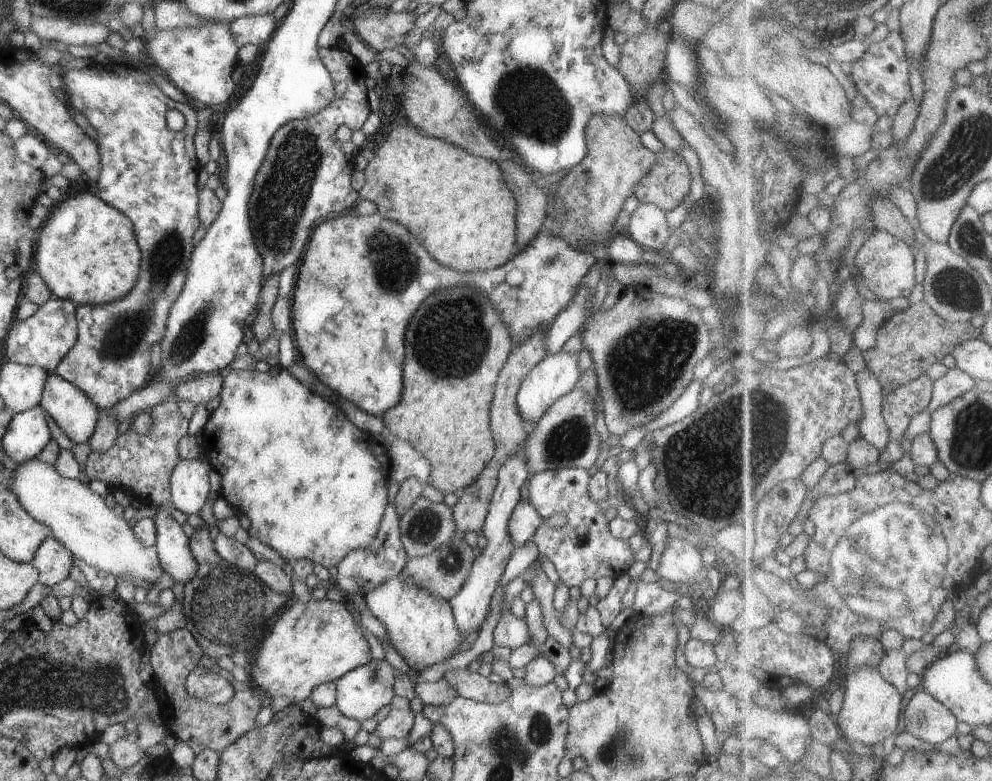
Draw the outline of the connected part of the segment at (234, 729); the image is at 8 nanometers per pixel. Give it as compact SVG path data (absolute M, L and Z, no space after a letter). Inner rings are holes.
M186 627L159 635L154 648L150 650L149 663L154 671L149 685L153 688L152 692L161 709L163 729L177 740L186 742L194 754L200 754L206 748L222 752L224 748L256 726L256 716L266 704L262 695L248 682L237 682L229 670L221 669L216 660L202 650ZM196 667L216 671L226 678L234 687L232 699L224 704L215 705L188 696L184 684L188 674Z

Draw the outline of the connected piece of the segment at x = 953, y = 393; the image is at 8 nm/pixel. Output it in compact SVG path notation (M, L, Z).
M959 366L950 369L943 378L935 381L935 396L930 406L932 413L954 402L956 398L964 396L976 388L976 379L964 372Z

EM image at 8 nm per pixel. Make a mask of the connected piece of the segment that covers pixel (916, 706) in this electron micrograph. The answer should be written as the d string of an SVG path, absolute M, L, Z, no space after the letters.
M923 690L916 693L908 703L904 718L904 726L916 738L933 744L936 748L950 740L952 736L959 735L960 719L948 706L942 704L930 691Z

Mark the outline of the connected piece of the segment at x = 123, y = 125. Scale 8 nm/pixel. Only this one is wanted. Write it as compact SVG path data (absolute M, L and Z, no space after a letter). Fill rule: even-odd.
M129 63L90 64L84 68L67 70L62 79L66 84L62 97L66 102L70 102L74 111L88 118L90 126L98 134L102 164L100 176L95 182L98 196L132 222L134 236L142 255L136 284L122 300L76 307L76 344L53 370L54 374L84 392L103 411L113 408L120 400L128 398L155 379L154 368L150 365L150 348L166 336L168 310L184 288L186 272L194 252L192 238L200 226L200 190L196 186L198 160L194 154L195 146L192 144L192 138L198 134L198 118L194 108L164 95L149 73ZM170 108L179 109L186 116L182 132L172 132L166 126L166 112L170 111Z

